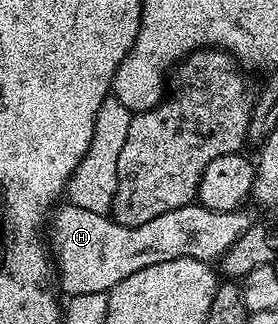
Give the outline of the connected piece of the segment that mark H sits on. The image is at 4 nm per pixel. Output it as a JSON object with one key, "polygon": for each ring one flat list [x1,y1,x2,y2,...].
{"polygon":[[61,204,52,211,51,221,47,226,47,242,51,247,51,258,55,263,55,274,59,279,59,286,62,291,66,290,66,295,74,294,108,294,114,290,120,282,127,280,127,276,135,276,135,272,139,272,143,268,151,268,151,264,163,264,167,260,179,260,180,258,194,258,200,262,212,263,219,260,227,252,227,248,231,248,231,244,235,244,235,240,239,240,239,236,243,236,243,232,247,232,247,228,251,224,251,218,244,214,244,209,238,208,228,210,227,212,219,212,212,210,200,204,190,204,183,208,175,208,171,212,163,212,163,216,155,216,155,220,147,220,147,224,139,224,138,226,124,226,119,224,117,219,109,214,100,214,99,212,87,212,87,208,79,208,72,204]]}

